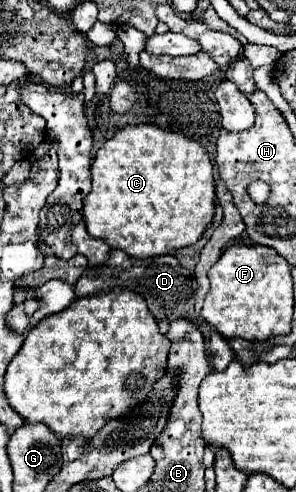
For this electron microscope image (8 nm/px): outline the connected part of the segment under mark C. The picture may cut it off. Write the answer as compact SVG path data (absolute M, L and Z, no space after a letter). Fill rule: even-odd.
M125 125L101 145L91 165L93 189L83 199L83 219L95 239L103 239L111 249L123 249L135 259L175 253L199 241L215 213L215 179L207 151L181 133L171 133L155 125Z

